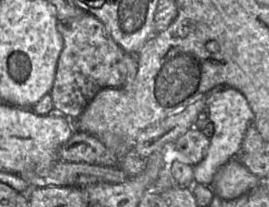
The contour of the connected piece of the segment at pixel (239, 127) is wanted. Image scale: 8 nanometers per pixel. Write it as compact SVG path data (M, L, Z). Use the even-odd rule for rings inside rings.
M221 87L207 94L206 103L206 114L214 125L214 134L210 138L210 143L204 159L193 166L193 173L194 183L210 186L216 172L239 153L246 130L248 126L253 123L253 112L245 96L239 90L232 87Z

